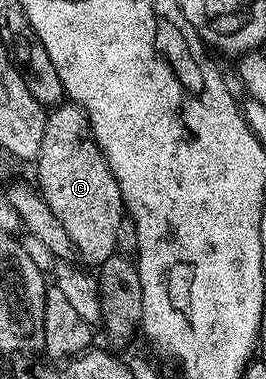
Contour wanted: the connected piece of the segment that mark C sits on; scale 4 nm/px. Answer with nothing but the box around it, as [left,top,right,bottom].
[34,103,126,266]

